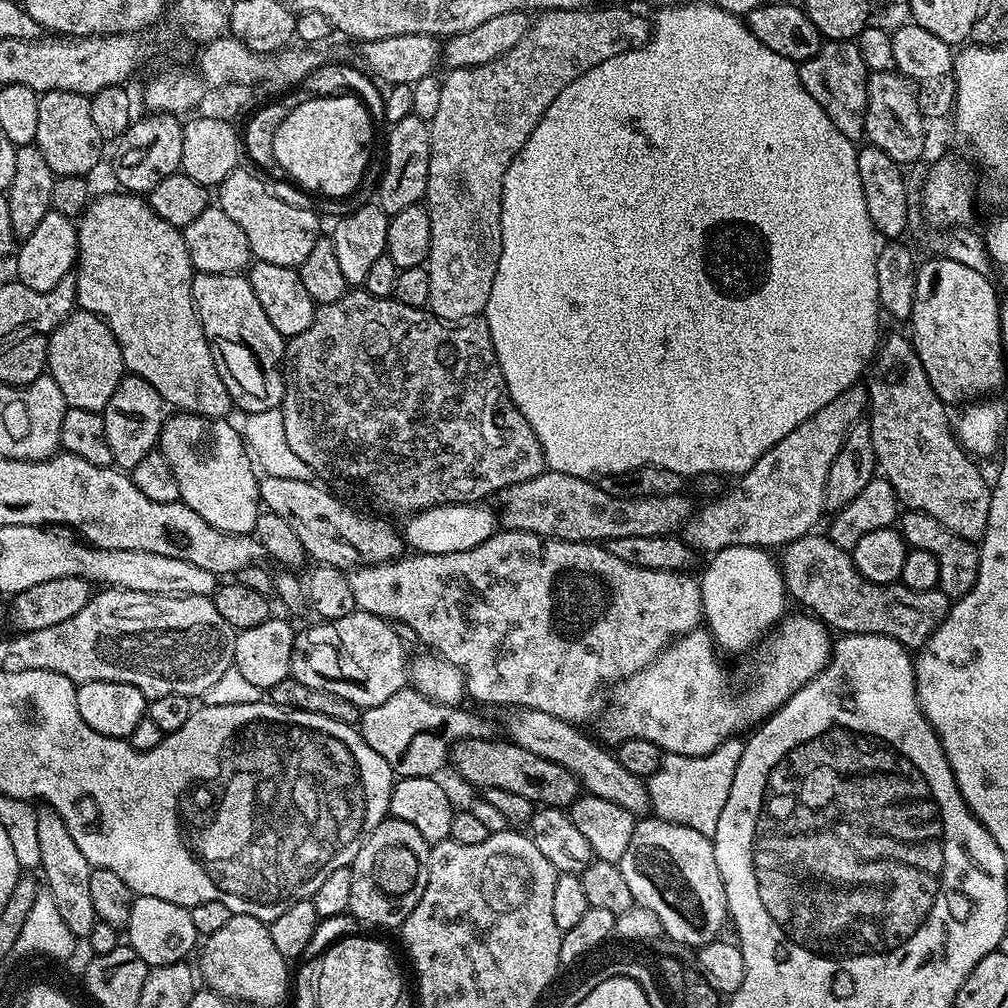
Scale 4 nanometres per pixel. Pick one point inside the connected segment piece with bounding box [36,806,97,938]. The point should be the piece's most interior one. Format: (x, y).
(66, 870)

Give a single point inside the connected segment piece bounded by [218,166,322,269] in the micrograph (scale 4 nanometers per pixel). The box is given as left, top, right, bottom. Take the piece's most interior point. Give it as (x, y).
(278, 231)

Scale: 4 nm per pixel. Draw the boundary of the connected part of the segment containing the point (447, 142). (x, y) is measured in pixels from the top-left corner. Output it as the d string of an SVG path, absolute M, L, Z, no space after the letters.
M594 8L545 12L541 20L506 54L494 62L473 68L453 68L442 80L442 99L438 114L430 121L432 149L428 171L426 207L430 214L430 254L426 261L430 278L427 307L433 316L445 322L468 322L479 317L488 304L490 286L502 254L502 182L510 162L522 150L534 126L546 114L550 102L582 74L623 52L648 43L650 24L628 8Z

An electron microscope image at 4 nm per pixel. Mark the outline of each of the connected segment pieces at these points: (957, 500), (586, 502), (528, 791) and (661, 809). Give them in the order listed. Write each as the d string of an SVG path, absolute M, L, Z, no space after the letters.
M907 335L886 336L879 341L872 381L866 384L870 405L866 422L874 442L877 469L894 486L896 499L905 509L938 518L942 526L964 540L983 541L992 497L989 481L984 481L976 469L977 461L960 447L950 420L948 424L949 409L934 394L911 339Z
M546 470L541 476L535 476L509 488L503 488L498 493L498 501L500 500L498 520L509 532L533 532L554 540L607 542L620 538L643 538L646 535L672 536L677 530L683 529L688 519L692 517L694 504L691 504L686 497L687 495L681 494L679 496L659 496L658 498L617 498L591 479Z
M471 738L462 740L452 750L451 763L456 763L456 772L468 784L473 784L476 788L483 790L506 790L511 796L521 796L531 800L533 805L546 808L571 809L574 801L580 799L582 795L582 785L576 776L566 766L558 762L550 762L538 754L530 754L530 750L522 750L522 746L513 744L507 739L486 740L487 738Z
M738 736L729 737L708 755L674 755L667 753L653 776L648 780L649 805L661 820L689 826L703 836L711 838L717 832L718 820L730 794L738 762L744 753L745 741Z

